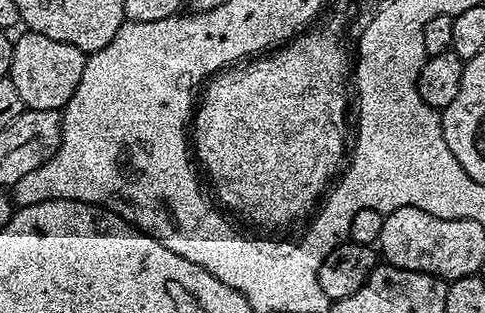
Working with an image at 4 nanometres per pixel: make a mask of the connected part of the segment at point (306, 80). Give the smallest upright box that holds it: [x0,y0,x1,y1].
[190,31,350,227]

